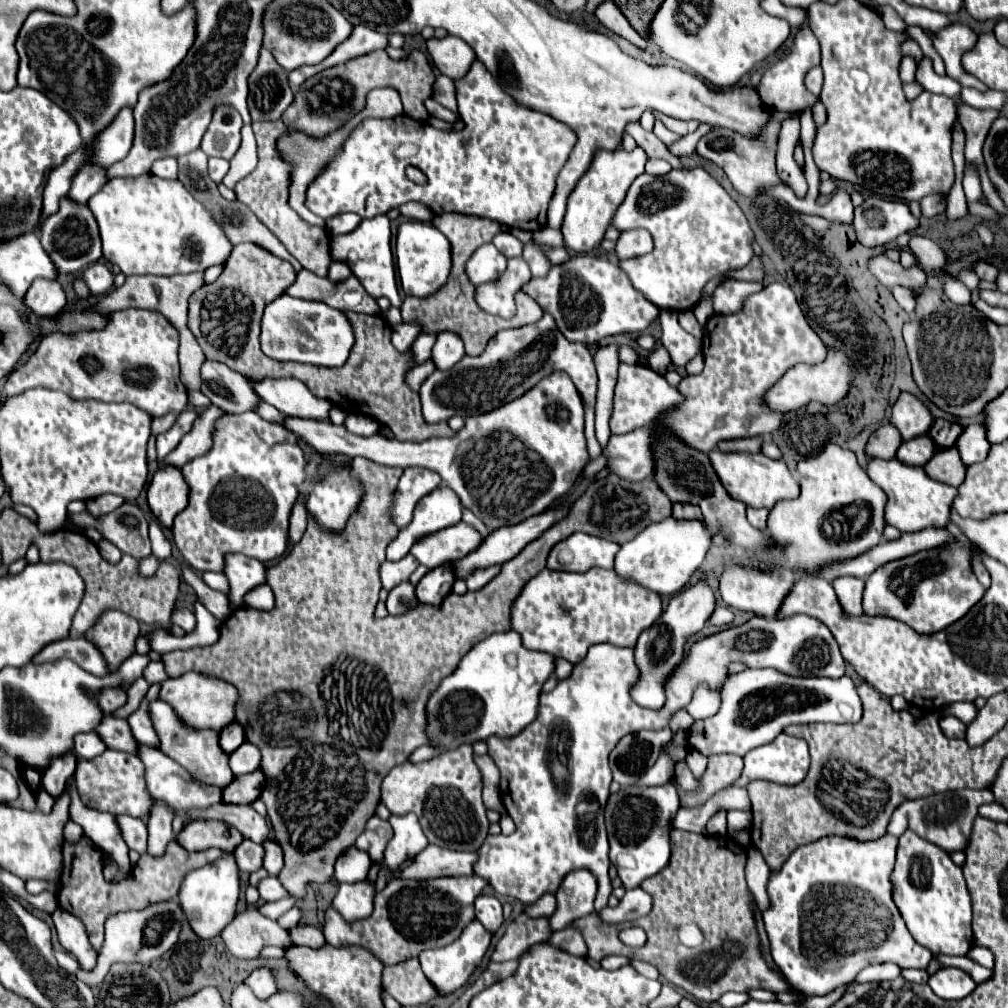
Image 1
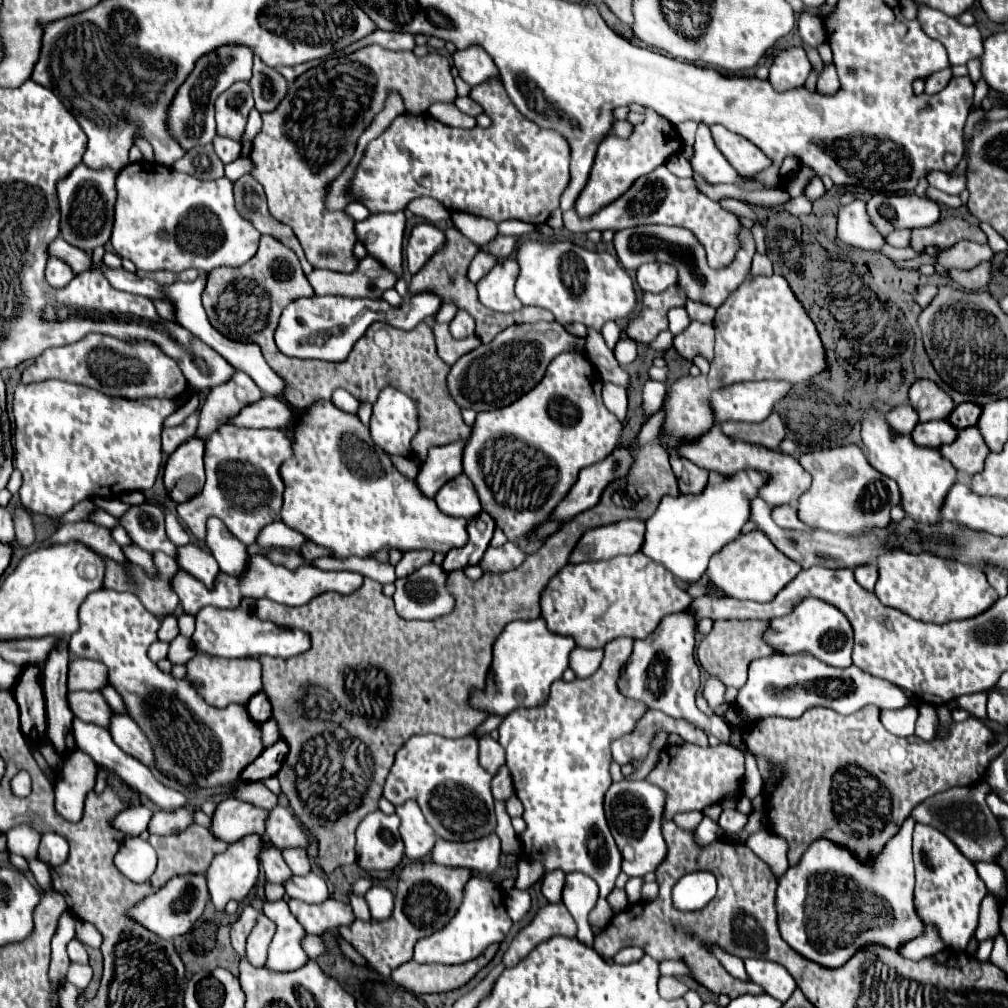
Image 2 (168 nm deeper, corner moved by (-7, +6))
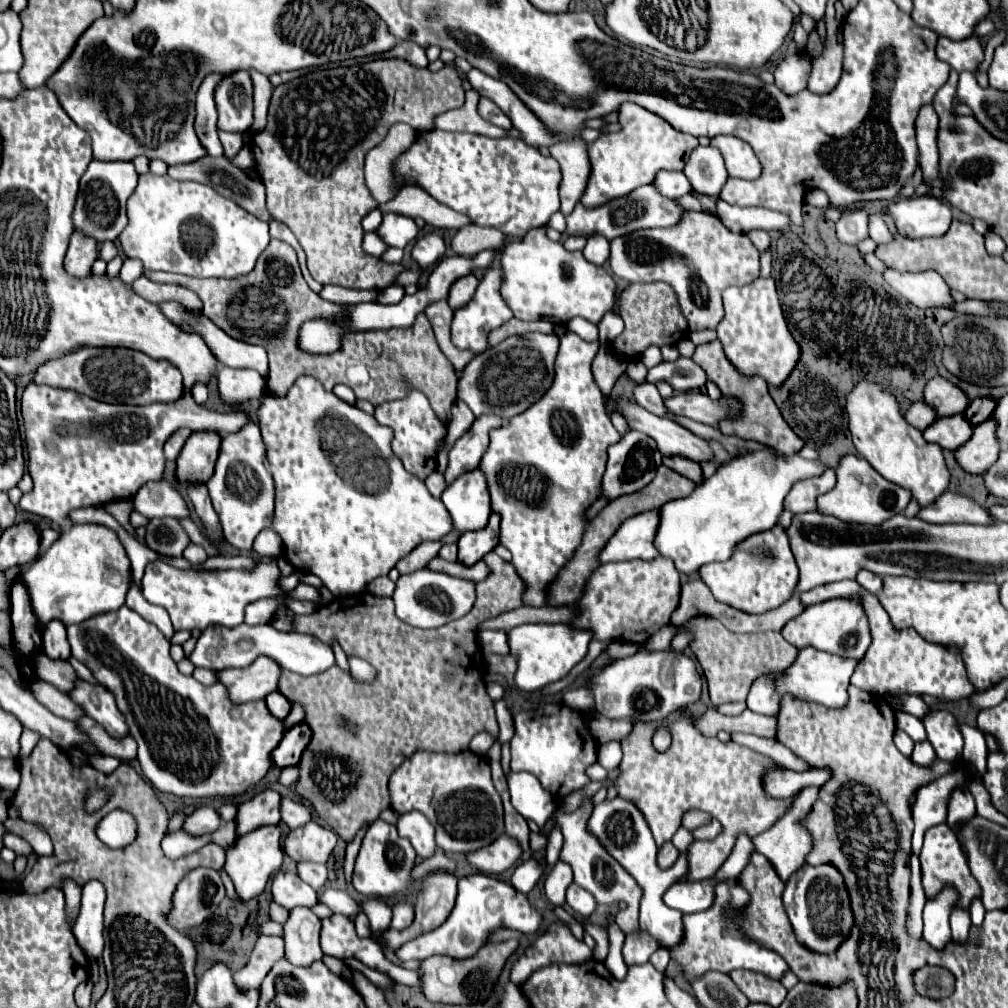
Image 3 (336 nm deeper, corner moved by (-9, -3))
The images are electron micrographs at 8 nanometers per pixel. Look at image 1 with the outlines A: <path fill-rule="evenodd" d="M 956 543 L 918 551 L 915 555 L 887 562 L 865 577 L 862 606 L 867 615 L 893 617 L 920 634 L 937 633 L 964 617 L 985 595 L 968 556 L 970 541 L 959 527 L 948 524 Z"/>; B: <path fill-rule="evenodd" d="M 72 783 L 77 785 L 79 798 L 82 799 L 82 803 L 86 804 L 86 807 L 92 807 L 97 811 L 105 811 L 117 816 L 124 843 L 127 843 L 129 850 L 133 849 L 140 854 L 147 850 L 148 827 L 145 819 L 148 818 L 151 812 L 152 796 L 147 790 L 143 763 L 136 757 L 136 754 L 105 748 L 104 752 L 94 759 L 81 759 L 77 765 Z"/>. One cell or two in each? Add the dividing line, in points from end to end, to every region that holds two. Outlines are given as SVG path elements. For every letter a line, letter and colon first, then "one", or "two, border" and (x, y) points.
A: one
B: two, border (117, 816), (119, 814), (127, 814), (144, 820)

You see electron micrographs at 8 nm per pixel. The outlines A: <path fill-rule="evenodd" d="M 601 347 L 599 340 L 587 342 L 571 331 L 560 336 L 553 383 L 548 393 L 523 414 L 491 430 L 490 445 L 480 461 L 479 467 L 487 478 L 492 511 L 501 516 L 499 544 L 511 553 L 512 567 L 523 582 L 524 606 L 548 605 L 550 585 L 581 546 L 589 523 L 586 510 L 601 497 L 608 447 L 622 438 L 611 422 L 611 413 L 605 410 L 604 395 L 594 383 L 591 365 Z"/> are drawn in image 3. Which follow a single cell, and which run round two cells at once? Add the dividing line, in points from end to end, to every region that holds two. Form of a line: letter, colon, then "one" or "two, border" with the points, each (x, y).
A: one

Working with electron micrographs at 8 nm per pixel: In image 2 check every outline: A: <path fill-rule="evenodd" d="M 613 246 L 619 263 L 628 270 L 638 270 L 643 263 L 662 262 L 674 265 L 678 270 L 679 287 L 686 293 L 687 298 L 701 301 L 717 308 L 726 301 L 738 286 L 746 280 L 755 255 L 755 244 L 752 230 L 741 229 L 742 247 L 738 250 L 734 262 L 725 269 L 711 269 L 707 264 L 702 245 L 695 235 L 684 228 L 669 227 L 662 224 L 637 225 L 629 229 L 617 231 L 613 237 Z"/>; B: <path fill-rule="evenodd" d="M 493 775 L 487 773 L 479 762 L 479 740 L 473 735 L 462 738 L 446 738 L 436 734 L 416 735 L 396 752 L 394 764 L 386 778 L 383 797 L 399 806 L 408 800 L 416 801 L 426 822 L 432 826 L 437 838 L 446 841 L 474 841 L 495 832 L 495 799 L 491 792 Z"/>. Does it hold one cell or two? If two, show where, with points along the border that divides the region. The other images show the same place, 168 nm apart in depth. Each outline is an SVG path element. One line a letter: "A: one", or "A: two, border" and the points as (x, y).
A: one
B: one

